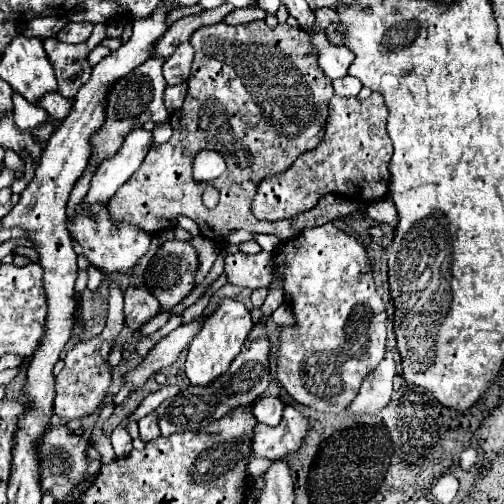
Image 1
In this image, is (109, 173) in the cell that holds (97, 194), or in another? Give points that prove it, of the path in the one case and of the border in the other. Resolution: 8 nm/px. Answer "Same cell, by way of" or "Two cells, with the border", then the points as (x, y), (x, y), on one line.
Same cell, by way of (107, 186)

